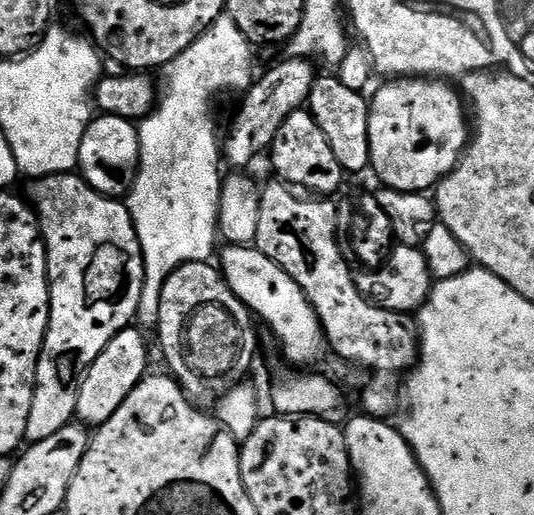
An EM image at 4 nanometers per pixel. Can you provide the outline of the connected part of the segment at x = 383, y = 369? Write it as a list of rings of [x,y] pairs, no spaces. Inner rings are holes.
[[[273,178],[269,185],[261,188],[261,201],[259,202],[259,230],[255,247],[271,262],[275,262],[307,294],[313,304],[315,314],[321,318],[321,328],[325,332],[325,343],[337,356],[350,360],[353,364],[362,364],[370,368],[374,376],[370,378],[369,385],[361,392],[361,404],[366,413],[378,418],[389,418],[389,415],[399,408],[399,380],[397,375],[408,373],[419,359],[419,324],[412,315],[403,312],[393,312],[390,308],[382,308],[380,304],[373,303],[364,291],[357,289],[353,281],[353,272],[349,269],[347,261],[341,257],[341,248],[337,245],[339,231],[337,229],[338,205],[329,198],[318,198],[313,194],[302,194],[291,184],[286,184],[280,178]]]

